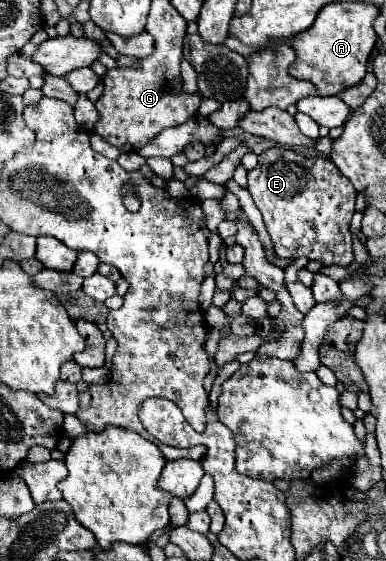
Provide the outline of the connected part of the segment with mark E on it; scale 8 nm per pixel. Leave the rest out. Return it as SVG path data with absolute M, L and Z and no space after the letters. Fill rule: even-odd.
M271 148L259 156L257 168L247 172L247 178L249 192L263 214L265 228L279 258L307 258L325 266L351 266L355 262L349 222L355 212L357 192L331 160L321 156L305 158L293 150Z

